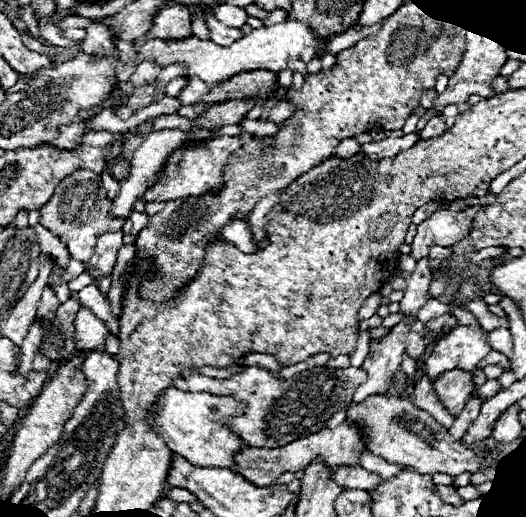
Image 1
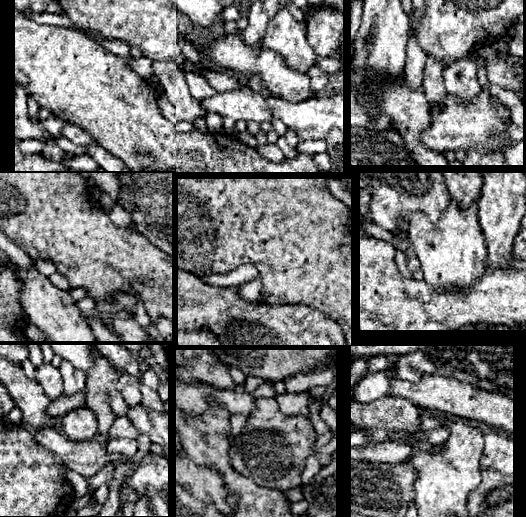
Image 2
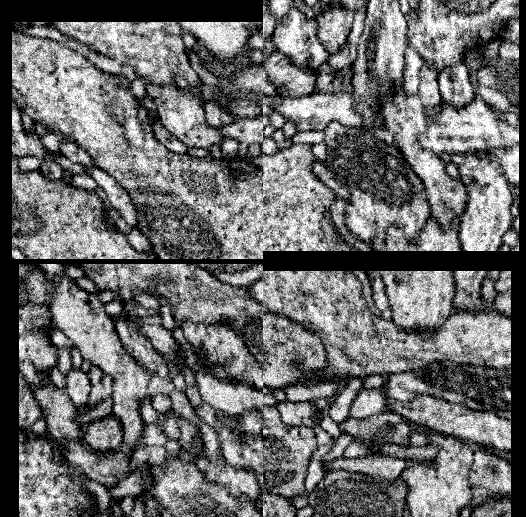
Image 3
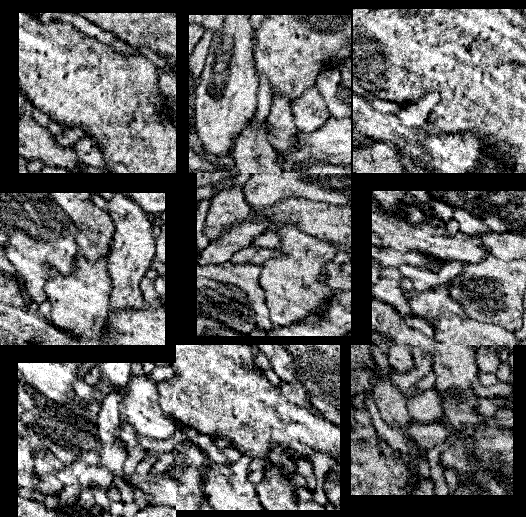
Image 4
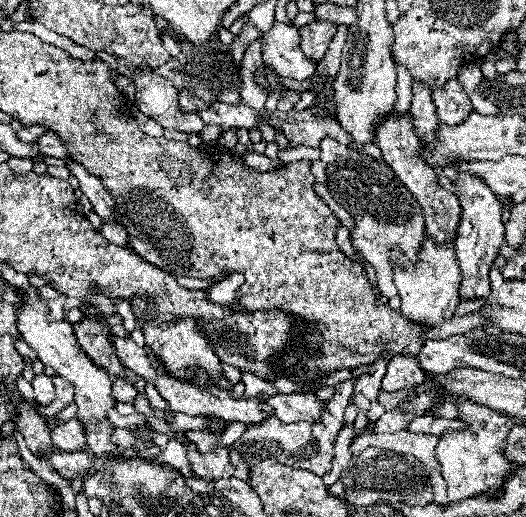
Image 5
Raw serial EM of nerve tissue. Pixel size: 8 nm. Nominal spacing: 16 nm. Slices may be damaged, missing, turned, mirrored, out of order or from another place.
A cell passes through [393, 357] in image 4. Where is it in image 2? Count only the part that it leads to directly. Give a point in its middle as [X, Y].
[49, 377]

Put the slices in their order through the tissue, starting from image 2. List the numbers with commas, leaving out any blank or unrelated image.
2, 3, 1, 5, 4

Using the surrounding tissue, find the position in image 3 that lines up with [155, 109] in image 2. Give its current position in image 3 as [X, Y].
[149, 133]

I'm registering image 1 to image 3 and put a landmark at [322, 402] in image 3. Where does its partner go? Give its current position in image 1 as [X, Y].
[105, 283]

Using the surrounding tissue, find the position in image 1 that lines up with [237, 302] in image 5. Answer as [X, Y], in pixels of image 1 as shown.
[221, 238]

